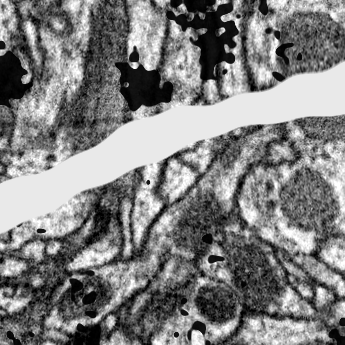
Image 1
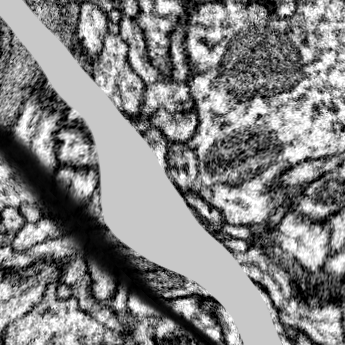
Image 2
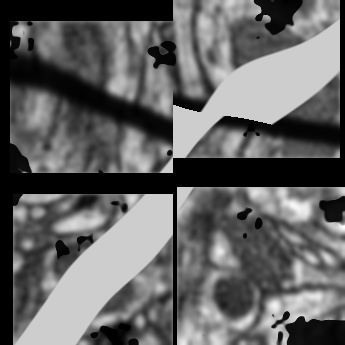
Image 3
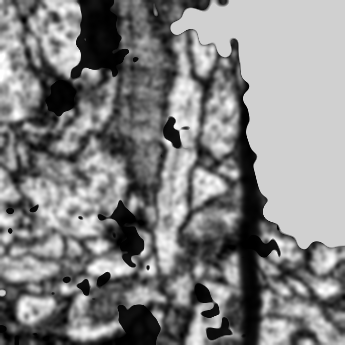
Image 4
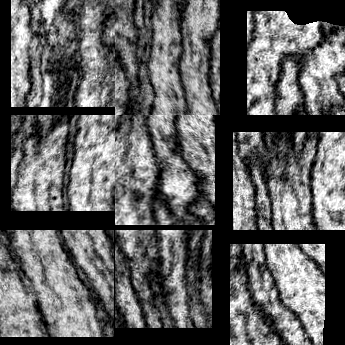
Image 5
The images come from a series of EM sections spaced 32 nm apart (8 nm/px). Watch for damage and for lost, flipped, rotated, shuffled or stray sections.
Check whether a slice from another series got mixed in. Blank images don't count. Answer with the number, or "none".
5

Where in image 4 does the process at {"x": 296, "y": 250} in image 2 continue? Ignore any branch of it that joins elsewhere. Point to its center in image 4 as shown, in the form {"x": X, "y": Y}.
{"x": 327, "y": 289}

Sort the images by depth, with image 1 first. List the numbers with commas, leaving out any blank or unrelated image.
1, 3, 4, 2

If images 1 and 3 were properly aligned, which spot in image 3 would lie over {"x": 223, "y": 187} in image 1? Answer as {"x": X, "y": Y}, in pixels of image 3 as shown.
{"x": 232, "y": 140}

